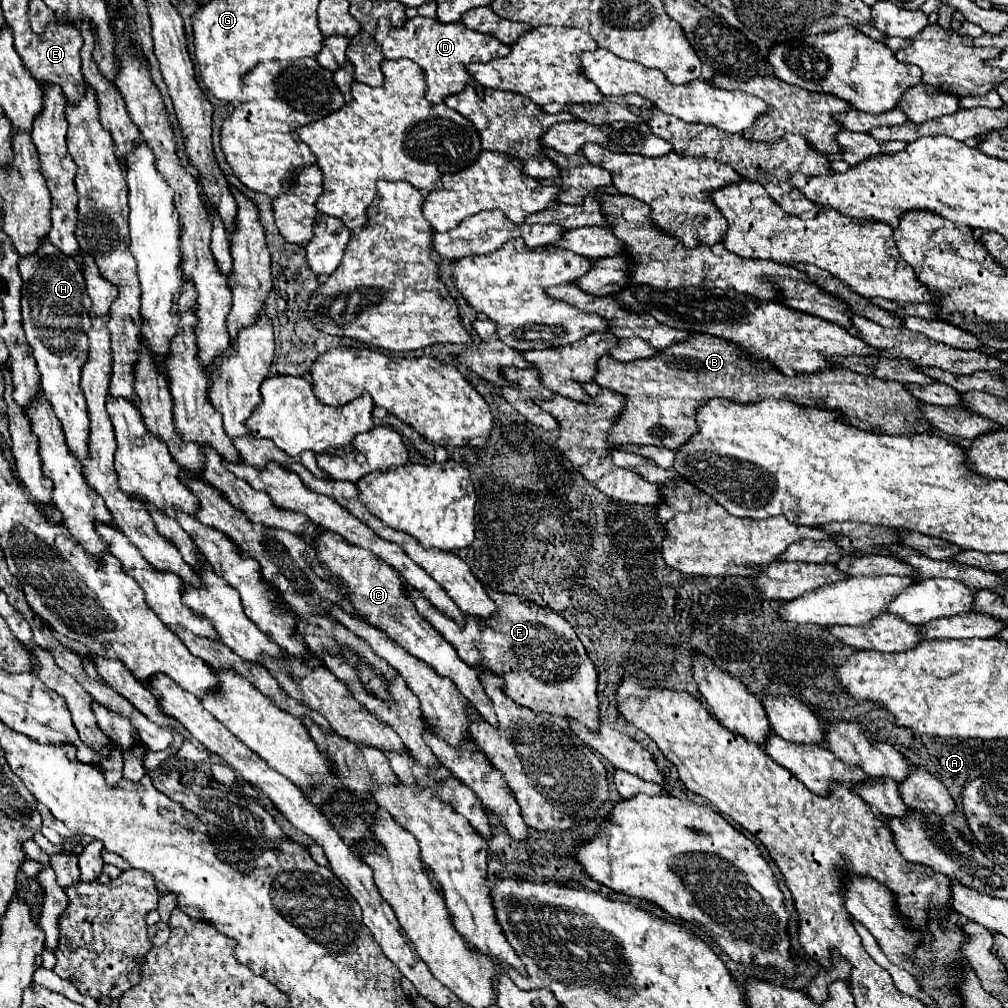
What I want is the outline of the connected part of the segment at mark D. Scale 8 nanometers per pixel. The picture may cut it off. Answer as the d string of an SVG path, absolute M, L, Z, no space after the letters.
M412 17L408 19L400 29L392 27L388 19L378 21L378 29L374 33L374 41L380 45L382 55L386 59L410 59L424 71L426 81L426 93L424 97L432 103L442 103L444 97L456 95L464 91L468 85L472 85L478 93L482 93L482 85L476 85L472 77L468 77L466 65L470 63L486 63L496 57L504 57L508 53L508 47L494 37L476 33L468 27L458 23L440 23L436 19L426 17Z

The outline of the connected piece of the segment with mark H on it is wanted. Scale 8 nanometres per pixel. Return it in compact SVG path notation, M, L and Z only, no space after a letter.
M48 239L40 243L40 249L32 253L32 257L24 257L20 261L20 275L22 275L22 325L26 339L32 347L38 371L42 375L42 391L50 401L54 415L60 419L66 445L76 459L88 459L88 413L86 401L80 389L80 369L88 359L88 337L86 331L90 329L90 297L86 293L86 283L82 271L78 269L76 261L64 253L60 253Z

